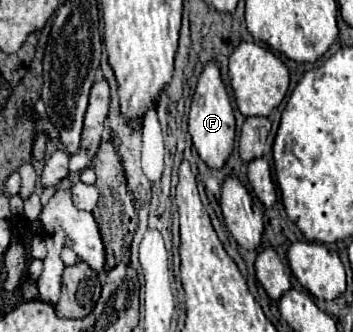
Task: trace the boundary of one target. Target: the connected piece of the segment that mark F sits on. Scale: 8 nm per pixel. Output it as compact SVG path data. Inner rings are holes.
M209 61L209 65L203 69L197 81L197 87L191 99L191 109L189 109L189 135L191 135L193 147L197 149L199 157L205 161L207 167L221 169L225 165L225 161L229 159L233 151L235 117L233 117L233 107L215 61Z

